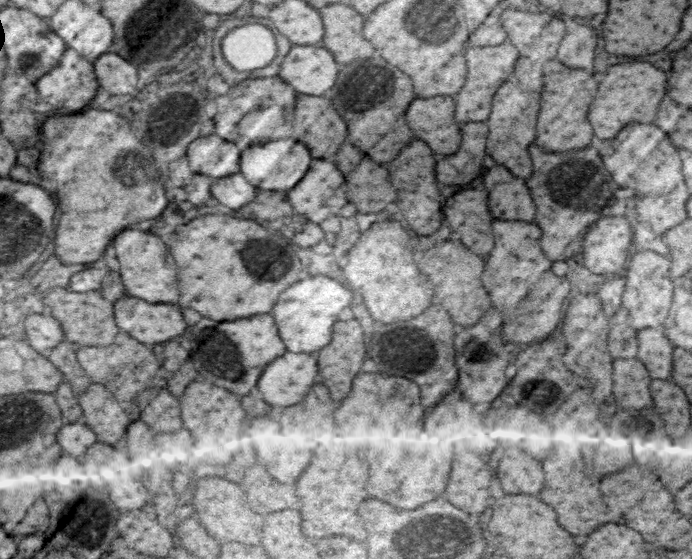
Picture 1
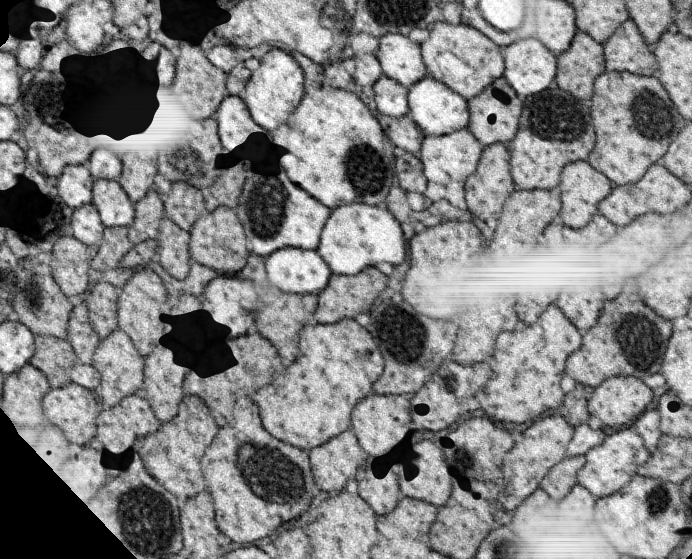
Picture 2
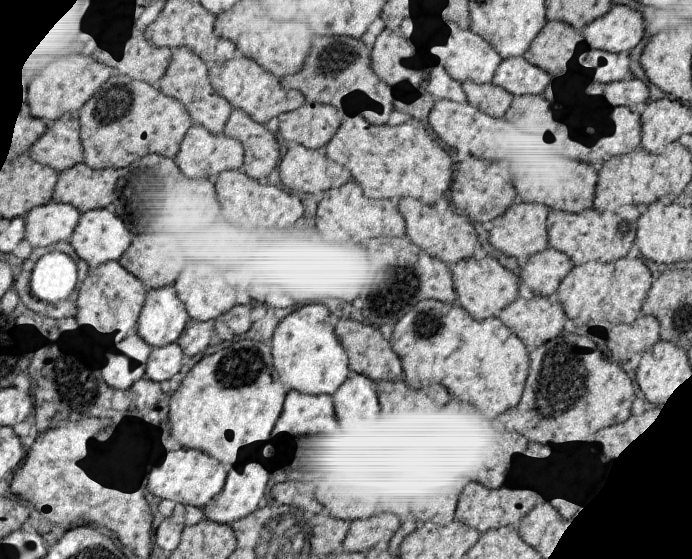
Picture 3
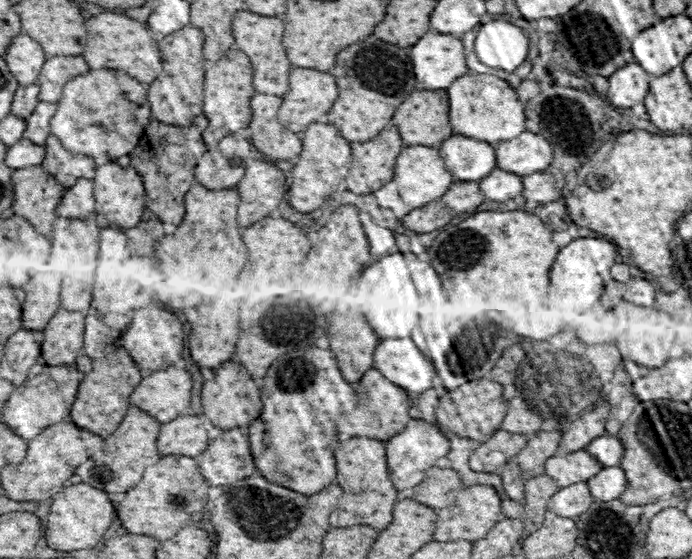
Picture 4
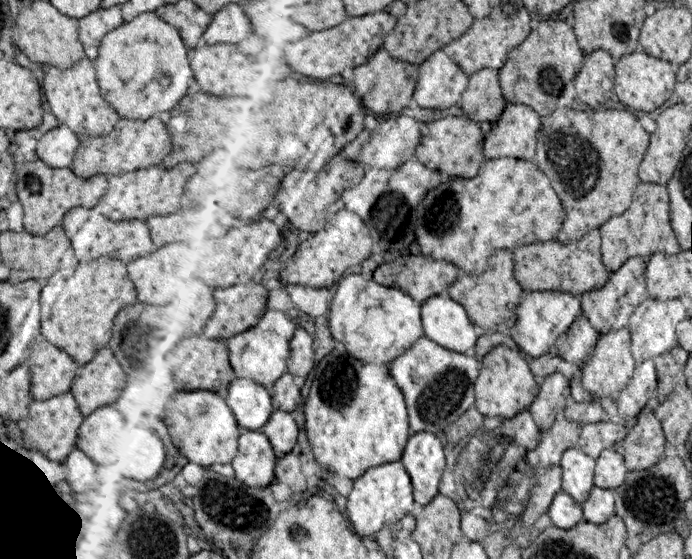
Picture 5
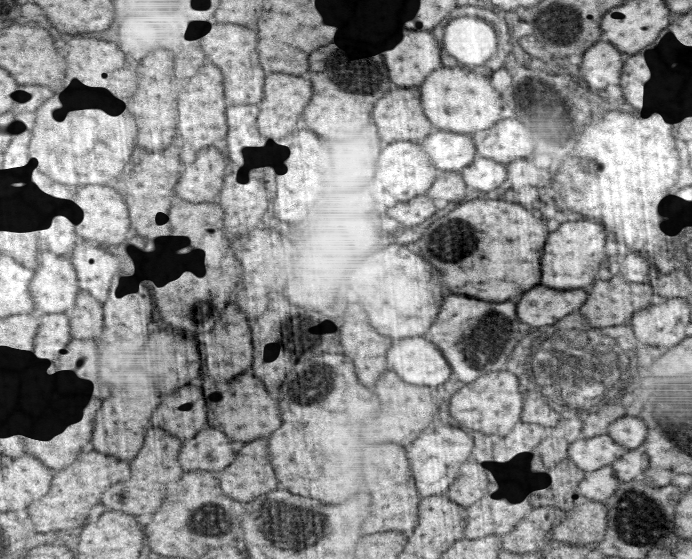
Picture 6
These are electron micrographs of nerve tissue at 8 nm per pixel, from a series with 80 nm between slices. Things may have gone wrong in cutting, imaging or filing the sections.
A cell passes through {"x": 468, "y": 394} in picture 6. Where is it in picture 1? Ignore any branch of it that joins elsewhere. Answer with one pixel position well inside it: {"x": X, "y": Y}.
{"x": 210, "y": 413}

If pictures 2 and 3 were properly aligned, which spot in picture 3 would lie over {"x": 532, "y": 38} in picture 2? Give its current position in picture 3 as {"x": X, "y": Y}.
{"x": 70, "y": 242}

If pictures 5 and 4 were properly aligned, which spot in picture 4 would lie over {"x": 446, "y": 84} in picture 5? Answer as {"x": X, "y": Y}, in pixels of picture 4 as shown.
{"x": 164, "y": 401}

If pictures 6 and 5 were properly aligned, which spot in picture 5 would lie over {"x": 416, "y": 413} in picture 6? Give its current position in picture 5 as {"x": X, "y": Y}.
{"x": 495, "y": 307}

